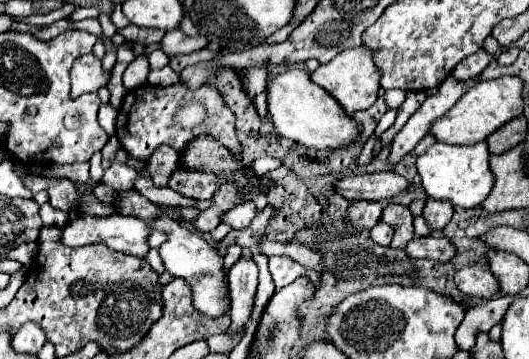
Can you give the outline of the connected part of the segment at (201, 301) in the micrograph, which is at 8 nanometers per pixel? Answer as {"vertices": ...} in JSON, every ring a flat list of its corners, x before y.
{"vertices":[[158,215,156,219,152,219,148,227,150,231,162,231,168,235,168,239,158,247,160,257,168,273,172,273,174,277,184,277,190,283,194,293,194,307,198,307,198,311,202,311,208,317,218,317,226,313,230,307,230,297,226,293,226,281,222,279,224,261,220,255,216,255,214,247,208,241,204,241,196,231,182,227,178,221,166,215]]}

